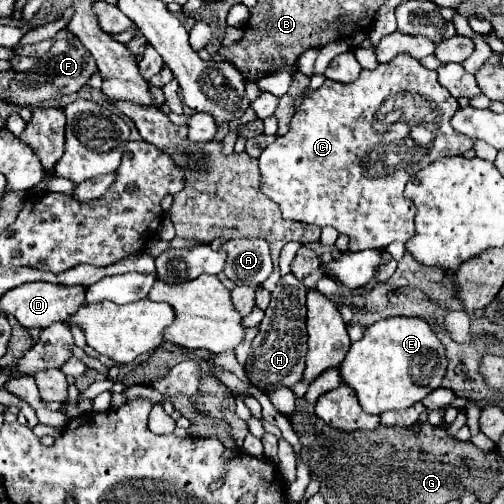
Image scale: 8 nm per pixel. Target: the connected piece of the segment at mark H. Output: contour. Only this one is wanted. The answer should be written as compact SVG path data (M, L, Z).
M286 274L280 278L278 288L270 294L266 316L260 322L258 336L252 340L250 354L244 364L250 384L270 394L278 388L290 388L292 384L300 382L306 350L306 288L294 274Z

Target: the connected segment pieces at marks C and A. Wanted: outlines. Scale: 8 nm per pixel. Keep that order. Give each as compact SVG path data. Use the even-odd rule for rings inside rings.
M400 54L388 64L378 64L374 70L362 70L358 80L350 84L326 80L302 100L290 120L290 130L284 136L276 136L262 152L258 160L262 176L260 190L280 206L284 218L332 226L340 234L346 234L350 238L350 252L386 248L396 240L406 242L414 236L416 214L414 202L402 194L406 182L426 164L446 156L460 156L474 146L474 140L452 128L450 120L456 110L456 98L438 84L436 72L422 68L408 54ZM368 168L374 168L376 176L370 176Z
M228 240L222 248L228 254L224 274L234 284L260 286L270 276L272 260L266 240Z

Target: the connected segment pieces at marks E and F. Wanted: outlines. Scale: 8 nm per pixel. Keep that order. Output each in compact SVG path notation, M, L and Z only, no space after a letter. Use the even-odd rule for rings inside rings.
M394 316L364 328L364 336L352 342L338 368L342 384L356 392L358 404L368 414L382 414L392 408L410 408L436 390L446 374L444 346L426 320Z
M62 40L54 42L46 56L42 56L28 72L18 72L8 88L8 102L26 106L26 104L40 104L44 100L54 100L58 96L74 94L82 86L86 86L88 78L96 72L96 62L92 60L92 54L84 48L84 44L74 40Z

